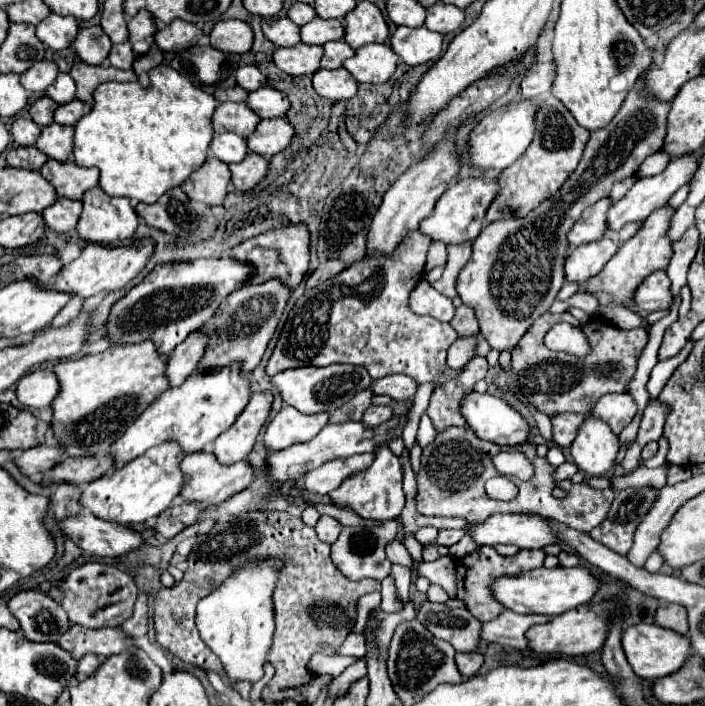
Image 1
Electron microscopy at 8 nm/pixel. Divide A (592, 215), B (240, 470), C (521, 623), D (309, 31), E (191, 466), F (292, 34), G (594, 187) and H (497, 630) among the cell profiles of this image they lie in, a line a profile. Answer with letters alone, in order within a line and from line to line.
A
B E
C H
D
F
G

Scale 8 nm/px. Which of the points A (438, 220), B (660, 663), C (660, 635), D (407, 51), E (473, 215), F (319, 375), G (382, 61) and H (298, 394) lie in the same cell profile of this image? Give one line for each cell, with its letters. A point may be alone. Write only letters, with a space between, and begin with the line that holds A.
A E
B C
D
F H
G

